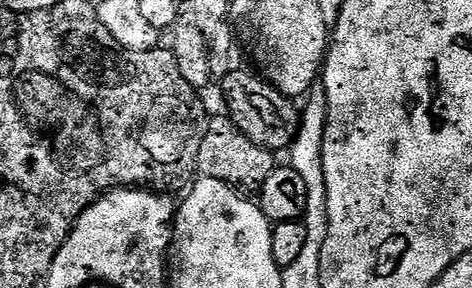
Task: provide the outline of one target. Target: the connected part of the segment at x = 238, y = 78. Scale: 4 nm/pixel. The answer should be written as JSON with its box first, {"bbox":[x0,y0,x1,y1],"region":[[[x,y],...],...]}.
{"bbox":[221,71,301,150],"region":[[[232,71],[223,78],[221,88],[223,88],[223,101],[227,104],[226,116],[232,125],[238,127],[241,135],[245,139],[249,139],[251,144],[256,145],[258,149],[290,150],[291,141],[299,130],[301,116],[296,102],[272,89],[262,76],[256,75],[254,72],[251,73]]]}

